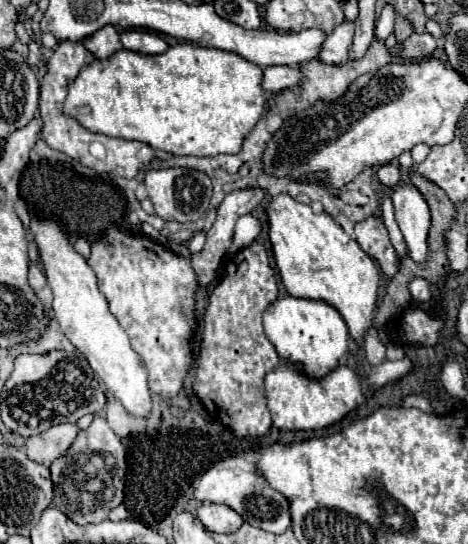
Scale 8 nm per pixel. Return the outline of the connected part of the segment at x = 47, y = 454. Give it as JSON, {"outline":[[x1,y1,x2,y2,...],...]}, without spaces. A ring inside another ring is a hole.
{"outline":[[61,424,51,426,49,430,27,438,27,456,33,462,39,462,43,466,51,466,53,460,63,456,67,448,73,444,79,428,77,424]]}

